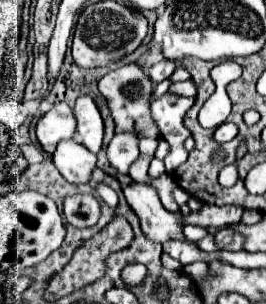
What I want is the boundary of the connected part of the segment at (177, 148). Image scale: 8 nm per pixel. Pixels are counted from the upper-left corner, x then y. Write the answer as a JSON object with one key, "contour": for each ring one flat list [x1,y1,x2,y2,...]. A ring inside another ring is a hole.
{"contour":[[165,92,151,104,151,112,157,126,161,128,161,136,169,144,169,154,163,158,169,174,173,174,175,168,187,160,187,150,183,142,189,138,191,132,183,128,183,116,193,104,195,98,185,98,169,92]]}

